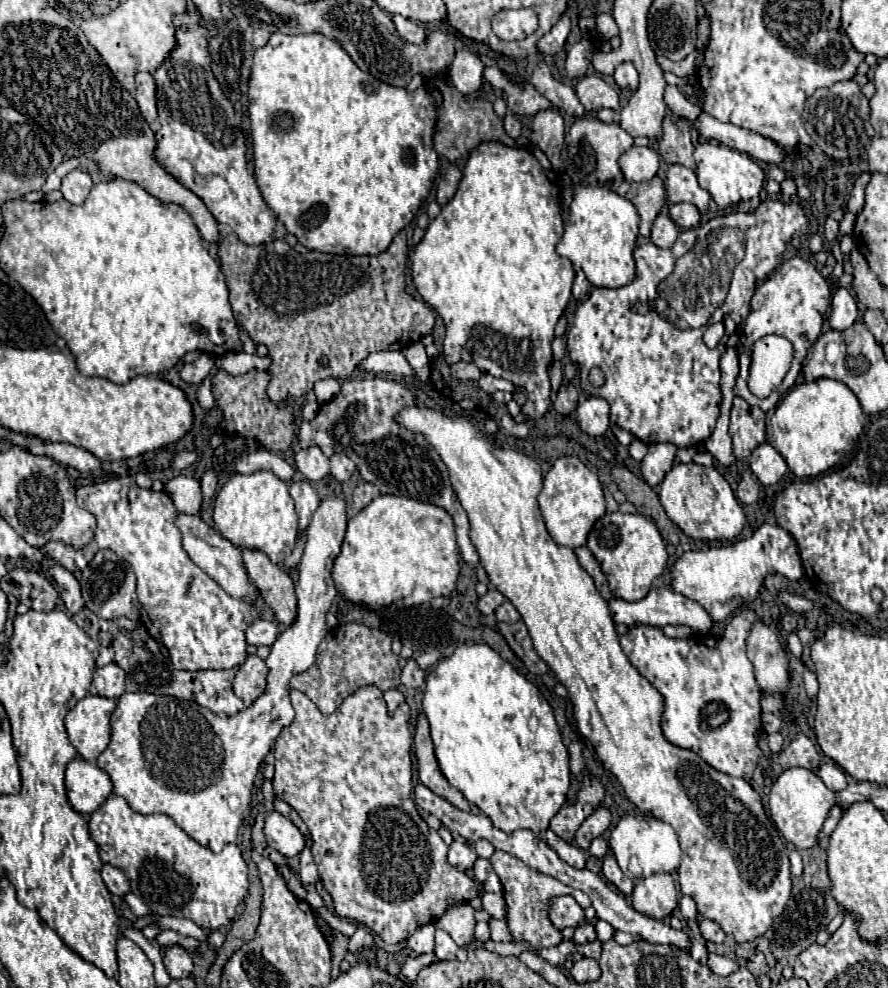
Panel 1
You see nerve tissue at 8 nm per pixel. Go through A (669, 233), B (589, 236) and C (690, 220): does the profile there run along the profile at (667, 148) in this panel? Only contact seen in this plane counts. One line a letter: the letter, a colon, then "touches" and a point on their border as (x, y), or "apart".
A: apart
B: apart
C: apart

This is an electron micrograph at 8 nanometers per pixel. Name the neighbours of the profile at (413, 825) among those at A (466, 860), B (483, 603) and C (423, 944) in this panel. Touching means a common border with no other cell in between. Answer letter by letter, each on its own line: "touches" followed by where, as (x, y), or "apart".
A: touches (452, 864)
B: apart
C: touches (418, 927)

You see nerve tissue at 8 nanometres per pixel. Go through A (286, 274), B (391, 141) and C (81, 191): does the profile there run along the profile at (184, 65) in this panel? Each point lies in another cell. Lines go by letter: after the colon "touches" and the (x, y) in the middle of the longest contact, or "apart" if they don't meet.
A: touches (247, 243)
B: touches (262, 194)
C: apart

